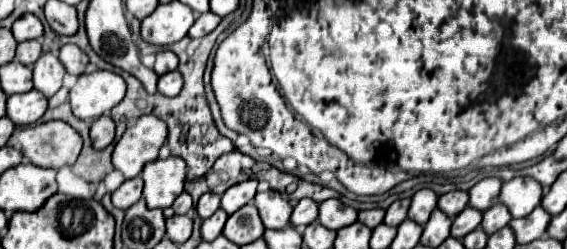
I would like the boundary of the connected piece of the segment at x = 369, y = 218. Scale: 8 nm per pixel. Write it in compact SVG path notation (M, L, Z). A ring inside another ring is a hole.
M370 209L370 211L360 211L358 213L358 221L364 223L366 227L370 227L370 229L380 225L382 219L384 219L384 209Z

